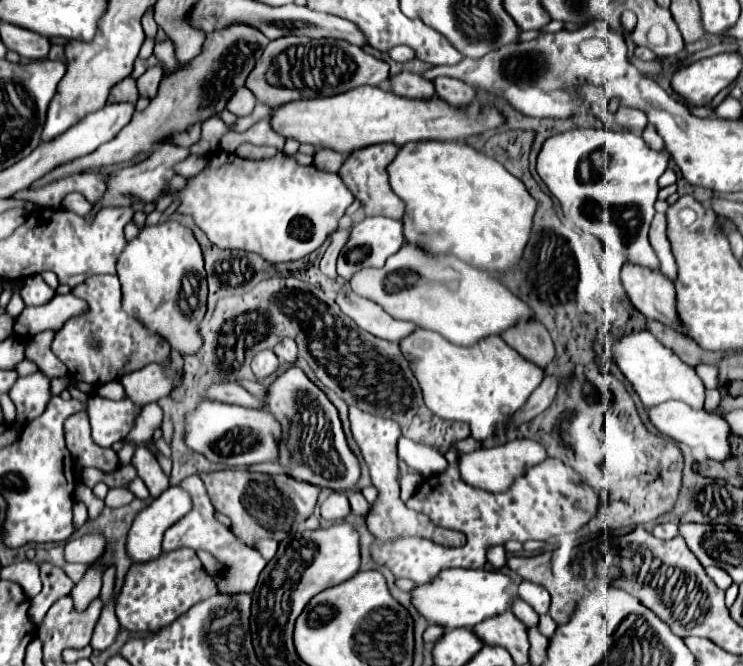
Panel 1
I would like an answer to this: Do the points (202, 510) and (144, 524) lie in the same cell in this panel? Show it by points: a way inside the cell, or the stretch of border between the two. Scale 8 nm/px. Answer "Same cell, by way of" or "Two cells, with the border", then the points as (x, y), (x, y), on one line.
Two cells, with the border (162, 554), (161, 545), (166, 530), (192, 511), (193, 502), (191, 494), (180, 485)

